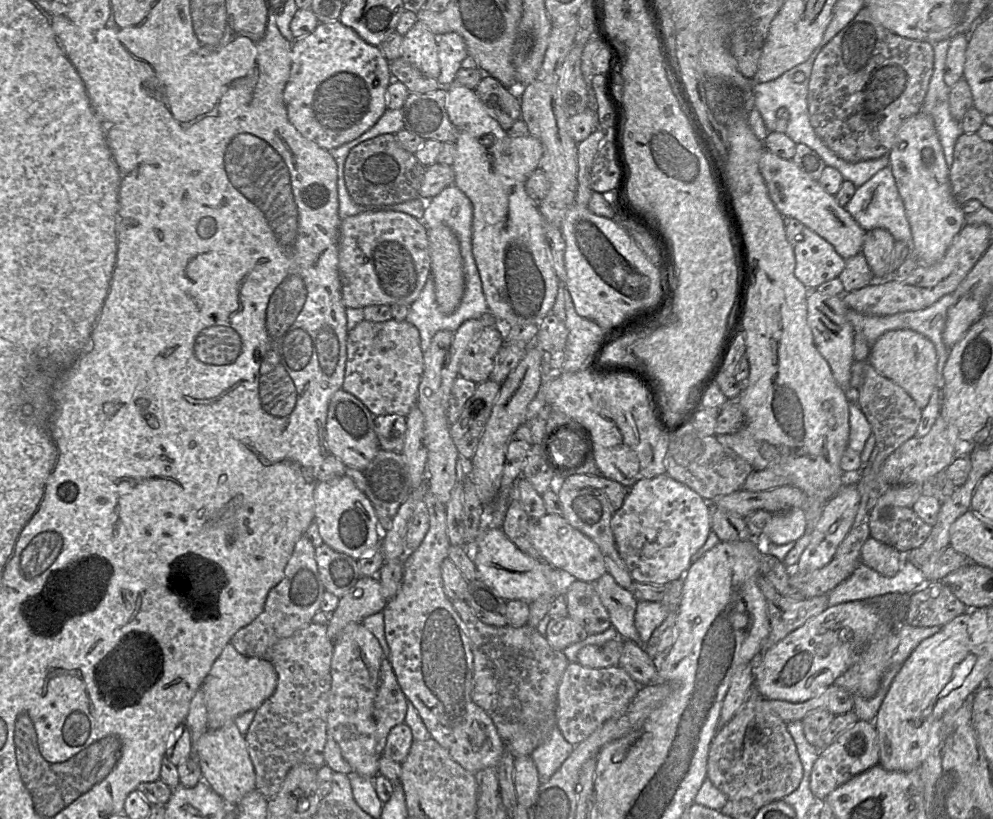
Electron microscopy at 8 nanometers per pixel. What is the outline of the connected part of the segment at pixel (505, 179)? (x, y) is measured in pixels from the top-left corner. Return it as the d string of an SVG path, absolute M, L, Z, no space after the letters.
M459 83L448 86L446 110L452 124L458 129L456 154L451 165L456 185L472 202L472 253L475 259L488 312L496 317L501 326L539 323L554 305L559 281L551 265L543 230L543 217L536 204L527 194L525 183L539 168L543 154L541 142L528 134L513 136L504 130L488 113L474 90Z

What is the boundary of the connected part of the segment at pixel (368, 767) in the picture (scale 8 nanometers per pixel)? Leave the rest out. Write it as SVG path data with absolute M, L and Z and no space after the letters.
M349 623L334 641L327 733L332 734L352 770L370 779L379 774L379 759L383 755L377 752L376 746L374 700L384 658L379 641L362 623Z

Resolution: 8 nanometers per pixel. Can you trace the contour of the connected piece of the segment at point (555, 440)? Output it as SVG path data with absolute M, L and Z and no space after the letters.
M560 428L546 437L553 463L563 469L579 467L589 455L589 441L578 429Z

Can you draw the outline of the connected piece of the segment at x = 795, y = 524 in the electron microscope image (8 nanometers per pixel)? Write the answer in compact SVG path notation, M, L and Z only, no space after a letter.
M791 509L771 515L763 529L763 540L777 545L796 542L805 532L806 518L802 509Z

